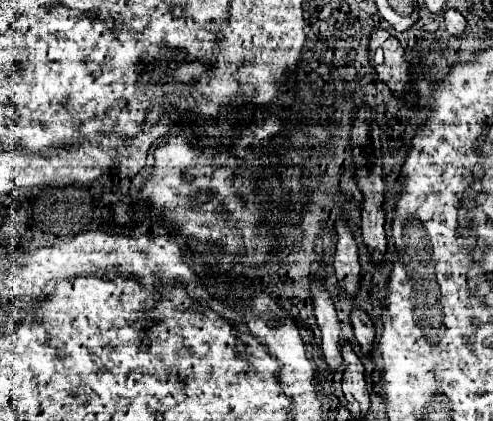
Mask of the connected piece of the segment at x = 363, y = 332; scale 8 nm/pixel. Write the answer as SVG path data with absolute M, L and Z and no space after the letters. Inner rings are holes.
M353 309L351 311L351 325L353 325L353 331L355 331L355 339L359 341L363 353L369 355L373 339L375 339L375 329L373 329L371 319L365 315L365 311Z

